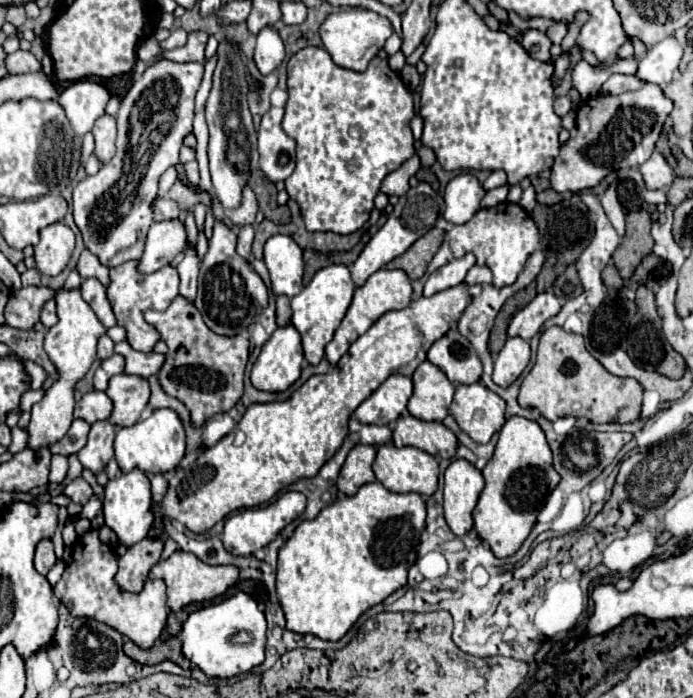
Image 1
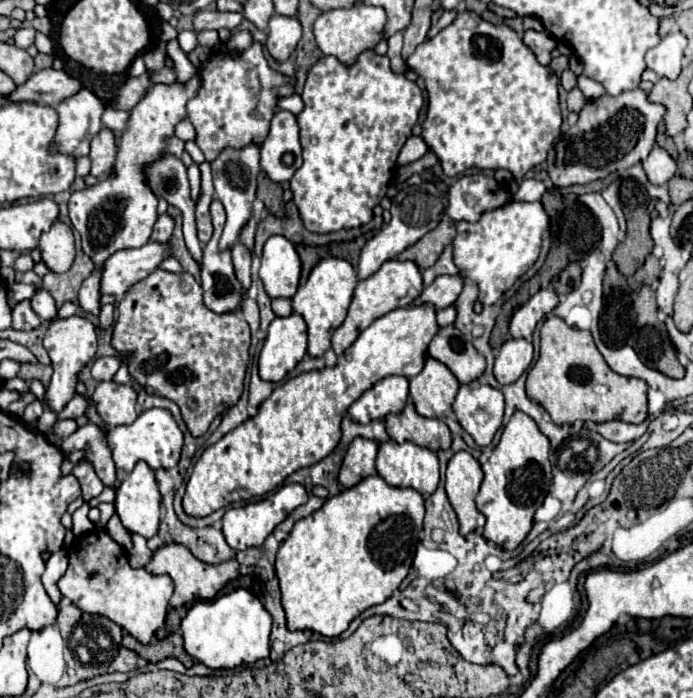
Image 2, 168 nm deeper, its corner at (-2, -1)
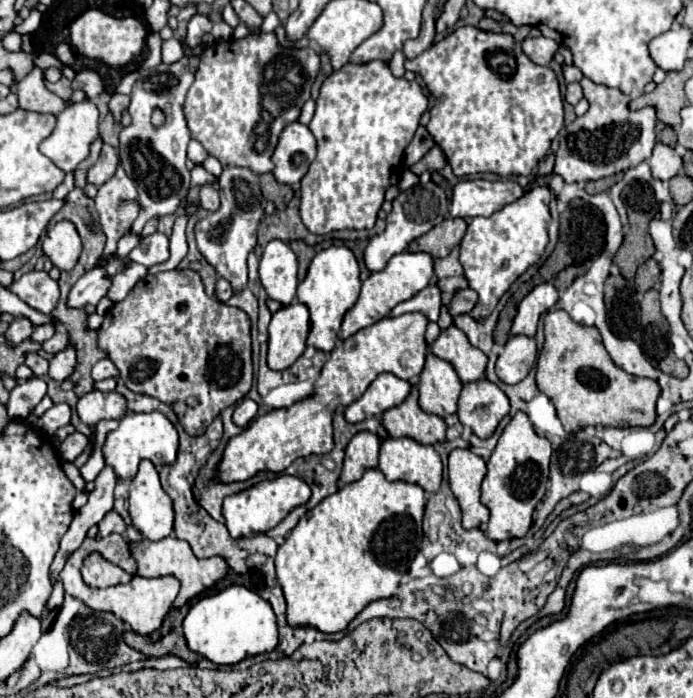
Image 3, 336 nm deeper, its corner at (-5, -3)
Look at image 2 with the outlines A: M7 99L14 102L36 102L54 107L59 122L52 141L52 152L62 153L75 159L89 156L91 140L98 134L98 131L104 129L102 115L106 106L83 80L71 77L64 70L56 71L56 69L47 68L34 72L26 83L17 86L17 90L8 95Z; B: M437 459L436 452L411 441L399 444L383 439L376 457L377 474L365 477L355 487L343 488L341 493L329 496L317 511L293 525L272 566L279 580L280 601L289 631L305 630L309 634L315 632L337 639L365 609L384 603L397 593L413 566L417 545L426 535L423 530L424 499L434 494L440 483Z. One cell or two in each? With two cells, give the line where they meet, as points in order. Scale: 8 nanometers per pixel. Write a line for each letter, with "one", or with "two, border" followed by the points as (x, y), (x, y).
A: two, border (86, 86), (61, 100), (55, 107)
B: two, border (377, 474), (393, 486), (410, 486), (414, 488), (424, 498)

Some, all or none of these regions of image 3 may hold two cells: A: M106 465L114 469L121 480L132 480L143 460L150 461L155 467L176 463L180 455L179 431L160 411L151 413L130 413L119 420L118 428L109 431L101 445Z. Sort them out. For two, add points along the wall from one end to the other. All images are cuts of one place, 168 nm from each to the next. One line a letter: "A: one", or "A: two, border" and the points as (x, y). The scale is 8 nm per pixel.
A: one

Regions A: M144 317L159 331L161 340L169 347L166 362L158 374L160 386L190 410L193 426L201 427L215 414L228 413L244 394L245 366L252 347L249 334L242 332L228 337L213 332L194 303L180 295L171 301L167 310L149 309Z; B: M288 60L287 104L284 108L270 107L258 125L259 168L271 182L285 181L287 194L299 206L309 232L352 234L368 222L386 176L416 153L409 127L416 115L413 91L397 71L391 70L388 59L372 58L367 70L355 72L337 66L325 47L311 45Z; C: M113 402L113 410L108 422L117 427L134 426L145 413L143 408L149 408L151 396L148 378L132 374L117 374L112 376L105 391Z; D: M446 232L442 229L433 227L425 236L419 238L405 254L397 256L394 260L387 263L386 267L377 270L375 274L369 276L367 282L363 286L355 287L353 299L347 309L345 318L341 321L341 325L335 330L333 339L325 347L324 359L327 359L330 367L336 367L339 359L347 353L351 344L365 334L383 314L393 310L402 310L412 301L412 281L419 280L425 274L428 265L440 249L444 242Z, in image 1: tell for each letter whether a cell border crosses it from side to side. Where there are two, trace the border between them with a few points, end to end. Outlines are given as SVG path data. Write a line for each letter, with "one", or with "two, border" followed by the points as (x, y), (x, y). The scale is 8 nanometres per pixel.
A: one
B: two, border (284, 108), (281, 127), (295, 142), (295, 164), (285, 181)
C: one
D: two, border (385, 267), (400, 269), (411, 281)

